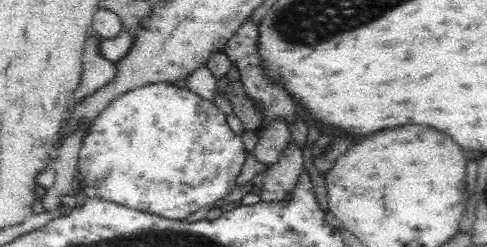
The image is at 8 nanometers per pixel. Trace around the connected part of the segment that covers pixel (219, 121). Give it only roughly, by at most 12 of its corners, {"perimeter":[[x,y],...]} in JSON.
{"perimeter":[[159,82],[88,127],[106,201],[186,219],[249,153],[213,101]]}

